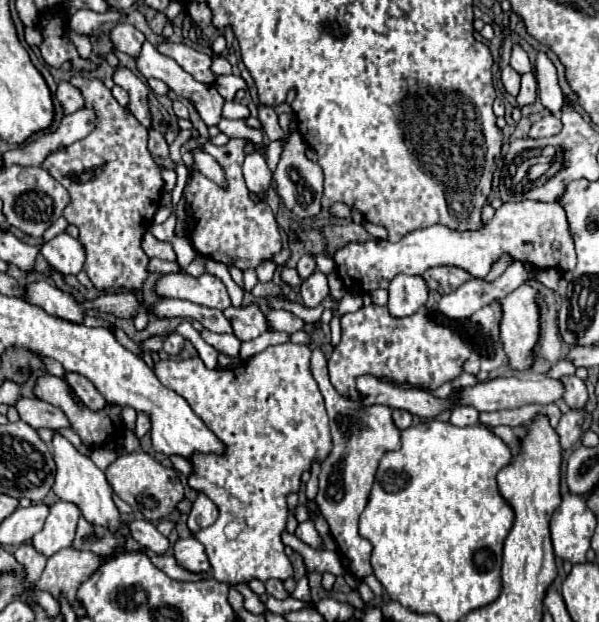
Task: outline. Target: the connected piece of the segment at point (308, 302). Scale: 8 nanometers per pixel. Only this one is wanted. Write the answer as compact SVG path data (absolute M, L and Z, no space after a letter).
M315 271L301 285L301 297L305 307L317 307L325 297L329 297L329 283L321 271Z

